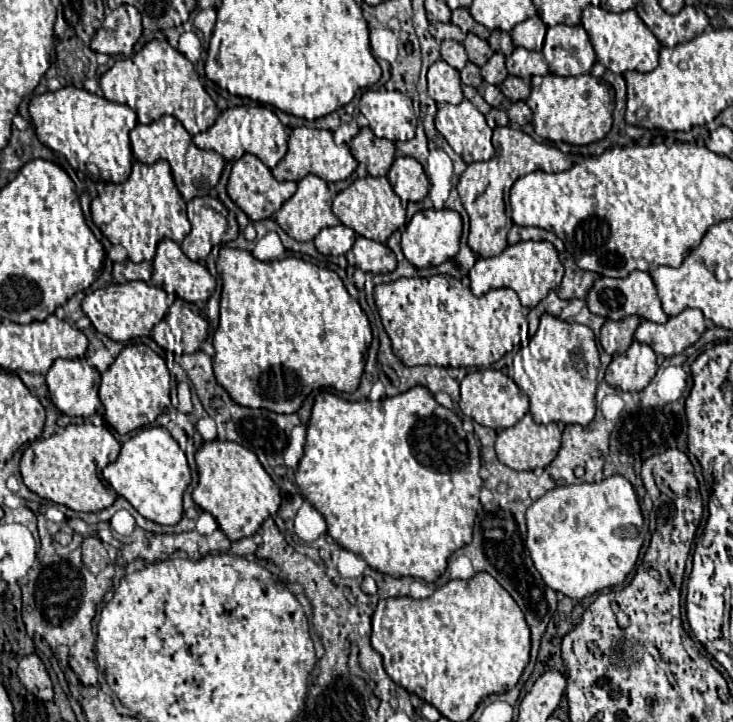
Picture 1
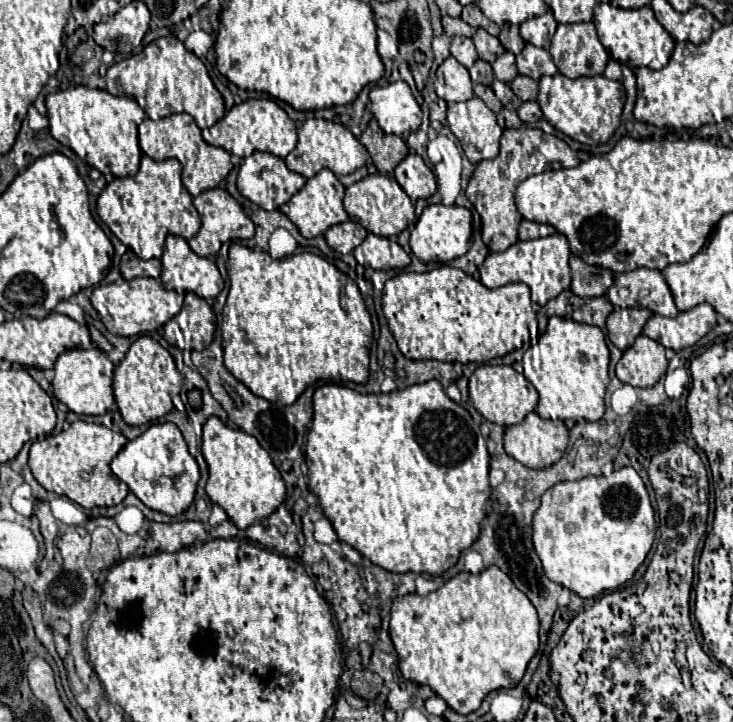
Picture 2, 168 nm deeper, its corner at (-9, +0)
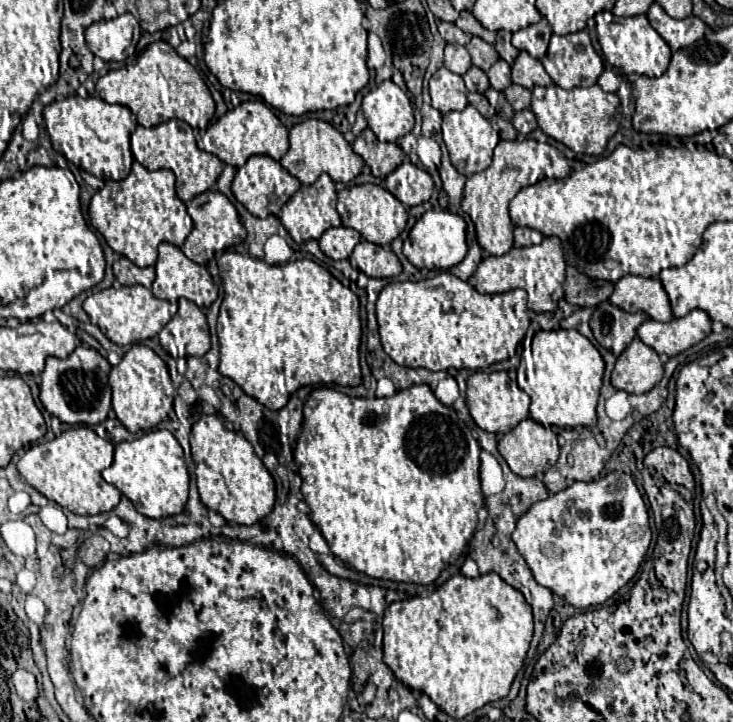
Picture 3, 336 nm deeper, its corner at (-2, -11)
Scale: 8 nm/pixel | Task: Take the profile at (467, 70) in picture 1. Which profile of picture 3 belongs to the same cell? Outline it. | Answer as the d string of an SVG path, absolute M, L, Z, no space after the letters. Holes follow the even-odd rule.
M471 66L471 68L463 74L463 80L465 80L465 86L467 86L469 92L479 92L479 94L483 94L483 92L489 88L489 78L487 78L487 74L485 74L481 68L477 68L477 66Z

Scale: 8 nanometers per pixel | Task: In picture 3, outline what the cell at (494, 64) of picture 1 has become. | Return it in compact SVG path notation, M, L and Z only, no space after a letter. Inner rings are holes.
M497 60L487 72L487 76L495 90L505 90L511 84L511 66L505 60Z

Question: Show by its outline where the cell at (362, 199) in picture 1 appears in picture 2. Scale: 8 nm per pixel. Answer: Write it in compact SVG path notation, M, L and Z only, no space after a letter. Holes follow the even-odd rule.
M380 173L368 175L362 181L346 187L344 209L352 221L362 225L368 233L374 233L380 237L396 237L416 219L414 205L410 197L404 193L404 189L396 183L396 179Z

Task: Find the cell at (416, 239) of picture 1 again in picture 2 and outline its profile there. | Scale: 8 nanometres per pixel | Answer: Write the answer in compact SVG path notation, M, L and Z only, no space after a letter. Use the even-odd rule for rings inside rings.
M428 205L416 227L410 235L410 249L412 253L424 263L448 263L456 257L462 257L470 249L470 235L472 235L472 213L458 205Z

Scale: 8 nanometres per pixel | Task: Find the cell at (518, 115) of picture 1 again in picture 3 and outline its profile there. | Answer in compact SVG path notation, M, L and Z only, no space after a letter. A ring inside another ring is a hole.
M521 110L521 112L515 112L513 126L515 126L517 132L527 136L537 128L537 118L535 118L535 114L531 110Z

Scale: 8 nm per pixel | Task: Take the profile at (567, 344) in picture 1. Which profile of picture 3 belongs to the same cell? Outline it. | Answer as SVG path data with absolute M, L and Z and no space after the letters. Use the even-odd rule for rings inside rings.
M549 330L537 332L532 340L532 352L521 354L517 368L517 384L531 398L531 418L543 426L593 426L597 424L597 408L599 390L603 382L605 362L601 354L583 334L577 330Z

